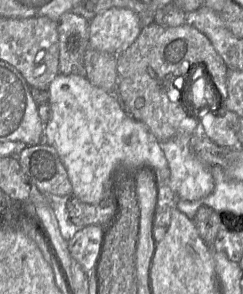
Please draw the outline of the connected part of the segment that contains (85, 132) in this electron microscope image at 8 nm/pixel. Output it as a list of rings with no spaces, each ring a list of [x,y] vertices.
[[[61,73],[50,83],[47,91],[49,92],[48,104],[51,116],[49,121],[44,124],[44,141],[57,151],[66,168],[74,197],[87,204],[100,204],[106,197],[113,194],[114,172],[119,167],[124,167],[132,171],[150,168],[155,175],[158,199],[179,200],[169,187],[170,170],[161,142],[144,123],[134,119],[125,110],[115,92],[108,92],[93,85],[86,76]]]

